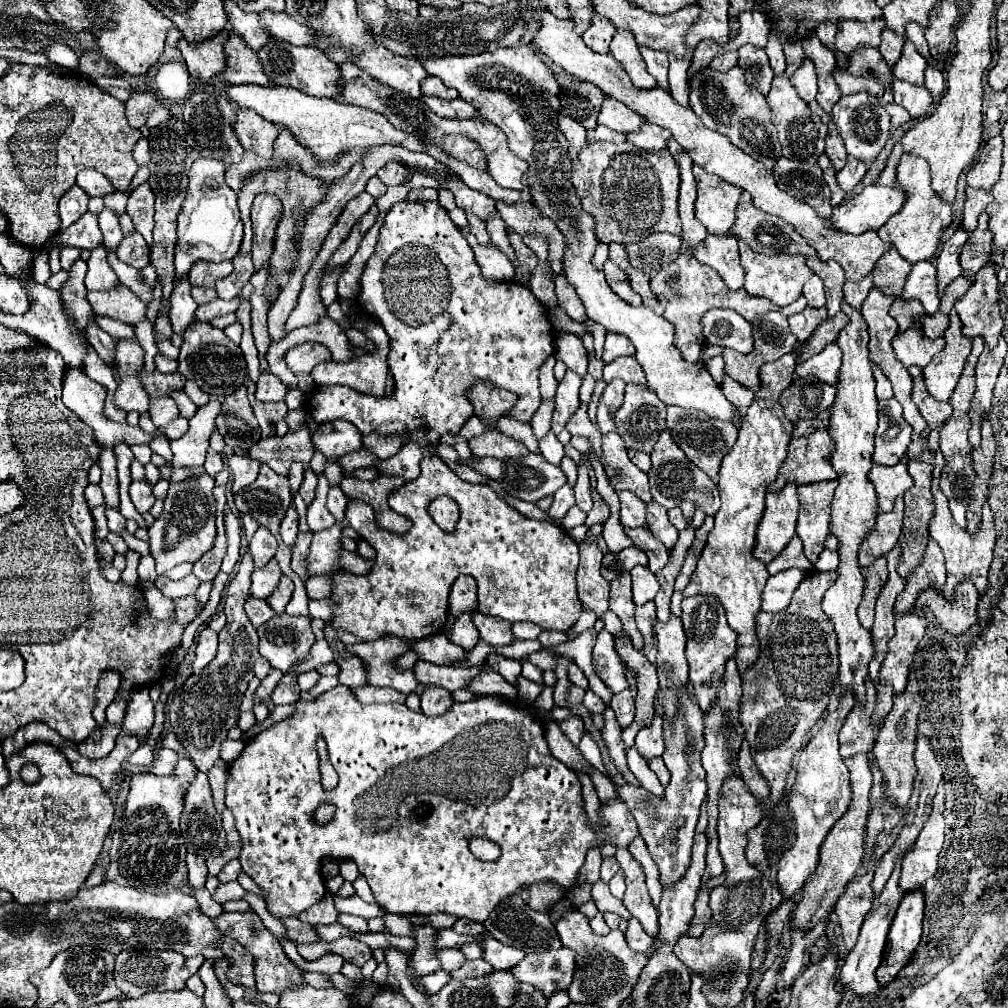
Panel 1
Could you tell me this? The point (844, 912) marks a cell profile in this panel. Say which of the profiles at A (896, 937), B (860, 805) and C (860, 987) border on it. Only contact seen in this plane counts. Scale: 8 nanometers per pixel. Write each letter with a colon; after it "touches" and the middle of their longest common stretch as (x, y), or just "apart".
A: apart
B: touches (844, 889)
C: touches (862, 925)

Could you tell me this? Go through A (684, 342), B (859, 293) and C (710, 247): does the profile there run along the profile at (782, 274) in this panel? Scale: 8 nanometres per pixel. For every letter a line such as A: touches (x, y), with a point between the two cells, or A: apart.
A: touches (762, 297)
B: apart
C: touches (741, 264)

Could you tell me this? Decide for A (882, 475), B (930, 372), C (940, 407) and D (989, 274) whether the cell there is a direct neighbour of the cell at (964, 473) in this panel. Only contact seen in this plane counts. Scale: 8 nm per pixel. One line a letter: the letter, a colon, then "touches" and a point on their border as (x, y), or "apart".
A: apart
B: touches (962, 370)
C: touches (950, 415)
D: touches (982, 338)

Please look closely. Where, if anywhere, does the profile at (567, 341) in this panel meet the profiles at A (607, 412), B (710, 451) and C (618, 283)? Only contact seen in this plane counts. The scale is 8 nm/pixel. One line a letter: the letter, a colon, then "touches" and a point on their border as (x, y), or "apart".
A: apart
B: apart
C: apart

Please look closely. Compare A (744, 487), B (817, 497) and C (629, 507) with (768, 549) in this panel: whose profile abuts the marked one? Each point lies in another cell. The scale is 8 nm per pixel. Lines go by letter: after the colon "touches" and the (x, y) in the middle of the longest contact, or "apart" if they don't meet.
A: touches (756, 532)
B: touches (798, 509)
C: apart

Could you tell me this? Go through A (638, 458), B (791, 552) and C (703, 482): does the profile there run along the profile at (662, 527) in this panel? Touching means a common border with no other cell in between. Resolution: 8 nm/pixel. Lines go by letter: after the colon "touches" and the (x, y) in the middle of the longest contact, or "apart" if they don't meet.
A: apart
B: apart
C: touches (660, 504)

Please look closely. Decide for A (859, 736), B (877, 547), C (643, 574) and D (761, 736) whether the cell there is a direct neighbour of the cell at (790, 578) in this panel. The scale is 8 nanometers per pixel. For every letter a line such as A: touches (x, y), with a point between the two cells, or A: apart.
A: apart
B: apart
C: apart
D: touches (790, 599)

